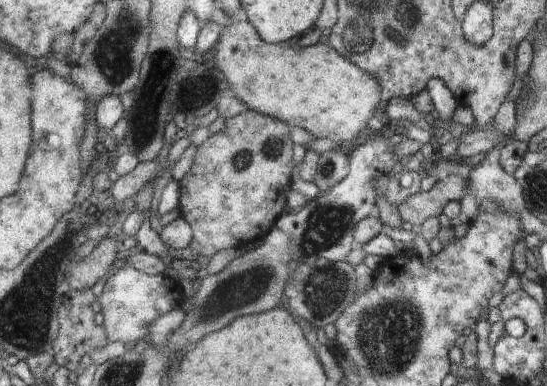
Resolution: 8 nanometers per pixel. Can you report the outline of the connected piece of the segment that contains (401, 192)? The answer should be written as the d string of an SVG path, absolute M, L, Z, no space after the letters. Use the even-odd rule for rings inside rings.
M403 170L397 174L384 174L375 181L376 197L385 197L396 208L407 199L421 190L419 172Z

